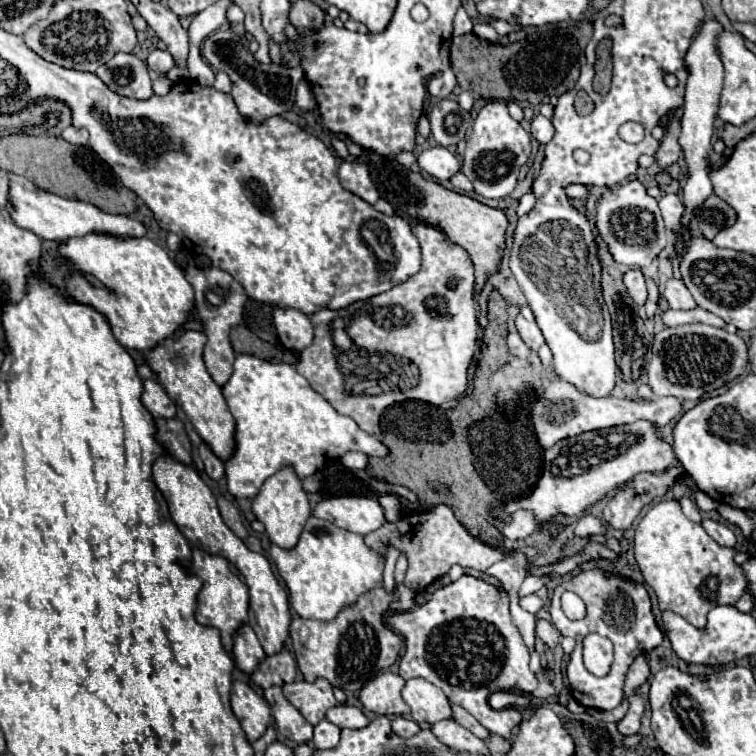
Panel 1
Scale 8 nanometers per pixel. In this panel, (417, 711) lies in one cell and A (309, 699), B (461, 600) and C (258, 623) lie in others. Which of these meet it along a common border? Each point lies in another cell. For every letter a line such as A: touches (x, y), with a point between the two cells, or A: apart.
A: apart
B: touches (433, 685)
C: apart

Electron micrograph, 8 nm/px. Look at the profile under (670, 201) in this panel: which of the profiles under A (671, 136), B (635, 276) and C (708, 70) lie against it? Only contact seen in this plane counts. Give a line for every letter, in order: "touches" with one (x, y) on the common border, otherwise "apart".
A: apart
B: apart
C: touches (682, 213)

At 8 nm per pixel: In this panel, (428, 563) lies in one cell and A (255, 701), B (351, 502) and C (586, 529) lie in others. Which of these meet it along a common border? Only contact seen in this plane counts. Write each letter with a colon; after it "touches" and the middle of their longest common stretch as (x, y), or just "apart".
A: apart
B: touches (375, 529)
C: apart

